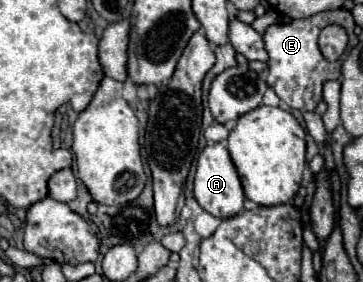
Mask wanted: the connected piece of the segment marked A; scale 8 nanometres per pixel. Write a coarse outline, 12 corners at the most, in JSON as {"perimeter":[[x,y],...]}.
{"perimeter":[[222,142],[198,158],[198,204],[230,218],[244,210],[244,190]]}

